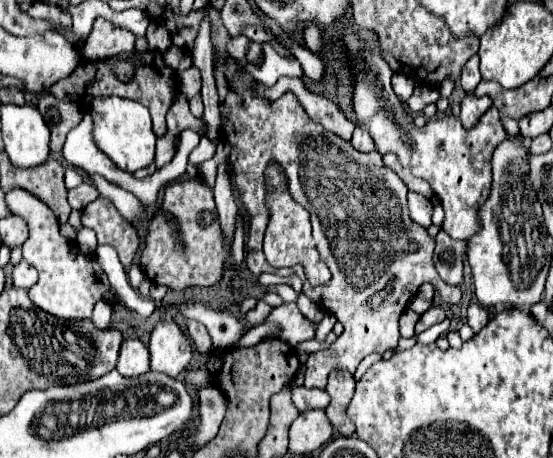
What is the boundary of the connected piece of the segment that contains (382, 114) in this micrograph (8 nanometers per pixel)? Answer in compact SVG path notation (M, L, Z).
M346 28L344 40L354 66L354 110L360 126L370 132L380 154L394 152L404 168L408 168L414 176L426 180L432 186L446 212L442 230L454 240L468 240L480 228L476 214L480 204L484 204L484 200L488 200L490 196L492 152L496 144L506 138L498 110L494 106L488 108L488 112L484 112L484 116L470 128L470 134L454 116L434 118L424 128L416 128L414 118L406 114L402 102L392 90L390 78L394 72L382 60L380 48L376 46L376 36L372 32L360 36L356 30Z

